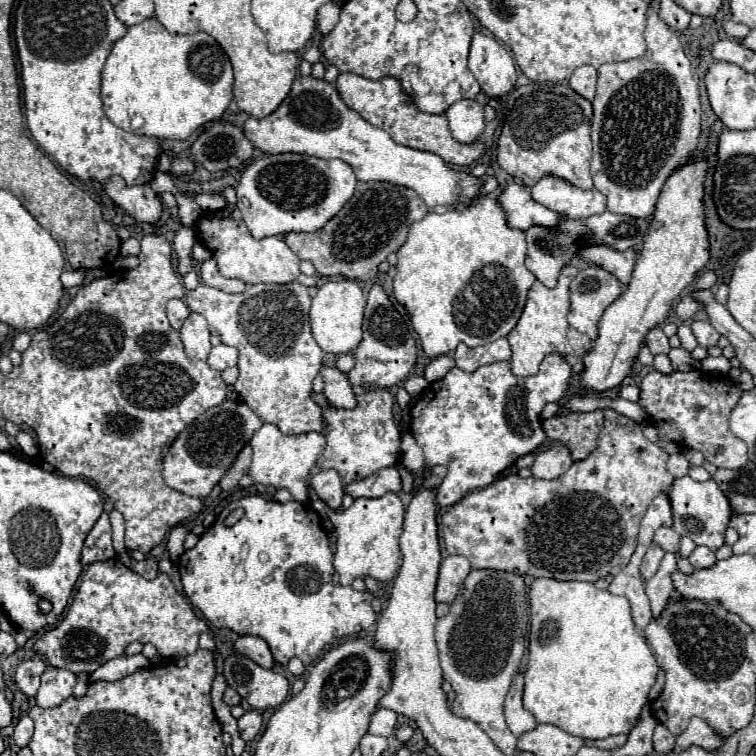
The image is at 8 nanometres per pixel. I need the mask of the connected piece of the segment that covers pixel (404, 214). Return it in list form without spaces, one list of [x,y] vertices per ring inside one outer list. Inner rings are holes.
[[[357,182],[355,194],[347,204],[321,228],[309,234],[287,234],[285,244],[301,258],[309,260],[321,276],[341,276],[347,280],[373,280],[377,266],[387,254],[397,252],[405,242],[413,222],[427,214],[425,202],[409,188],[387,182]]]

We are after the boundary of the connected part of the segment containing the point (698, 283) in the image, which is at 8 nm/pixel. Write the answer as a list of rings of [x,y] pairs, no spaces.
[[[705,272],[695,280],[695,288],[697,290],[711,290],[715,282],[717,282],[717,276],[713,272]]]

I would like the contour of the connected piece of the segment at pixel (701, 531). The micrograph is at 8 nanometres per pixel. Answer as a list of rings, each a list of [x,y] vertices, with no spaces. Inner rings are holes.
[[[689,476],[677,478],[669,490],[669,498],[673,508],[673,530],[679,536],[689,536],[695,544],[703,544],[711,550],[719,550],[725,544],[725,530],[733,518],[733,510],[715,480],[695,482]]]

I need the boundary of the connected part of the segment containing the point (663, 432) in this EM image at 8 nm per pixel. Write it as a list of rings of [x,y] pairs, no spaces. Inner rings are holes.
[[[701,370],[673,372],[663,376],[661,372],[649,372],[641,382],[639,404],[651,416],[661,438],[669,438],[677,444],[703,452],[703,456],[717,468],[741,468],[747,464],[747,446],[729,430],[729,412],[737,404],[741,392],[729,384],[729,380],[713,378]]]

